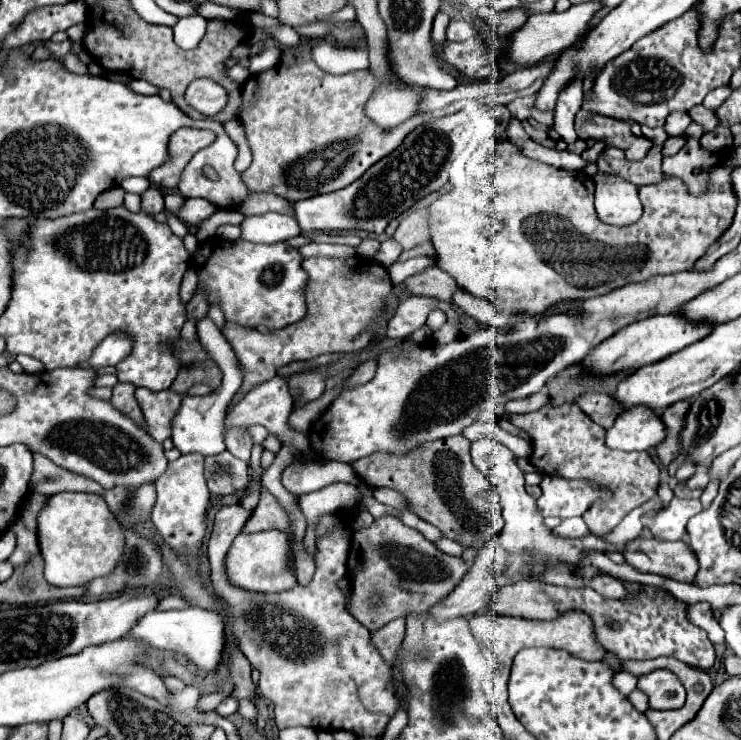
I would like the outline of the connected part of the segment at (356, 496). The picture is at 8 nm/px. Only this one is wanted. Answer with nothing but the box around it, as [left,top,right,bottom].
[300,484,360,559]

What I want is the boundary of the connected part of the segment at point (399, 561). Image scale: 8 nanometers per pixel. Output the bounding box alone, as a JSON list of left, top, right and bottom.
[348,518,468,630]

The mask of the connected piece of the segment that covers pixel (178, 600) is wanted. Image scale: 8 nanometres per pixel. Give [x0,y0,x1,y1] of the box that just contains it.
[160,594,186,610]

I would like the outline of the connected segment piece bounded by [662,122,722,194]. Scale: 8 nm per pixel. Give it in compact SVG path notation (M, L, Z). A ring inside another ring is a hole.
M692 122L686 132L690 134L690 140L686 142L686 146L684 146L676 156L664 158L662 170L664 170L664 174L682 178L682 180L690 186L690 192L692 192L692 194L700 194L700 192L706 188L708 170L710 170L712 166L720 164L722 156L720 156L720 154L702 154L702 148L700 148L698 138L702 136L704 128L702 128L700 124ZM696 168L702 168L702 174L696 176L696 174L694 174Z

